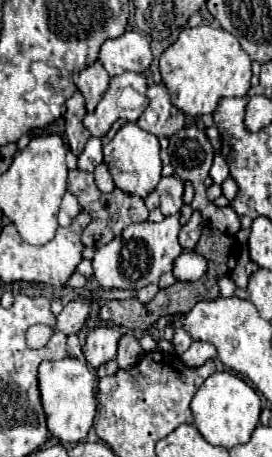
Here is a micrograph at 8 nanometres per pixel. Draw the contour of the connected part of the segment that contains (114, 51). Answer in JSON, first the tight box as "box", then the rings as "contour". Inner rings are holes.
{"box":[100,31,152,77],"contour":[[[126,31],[118,39],[110,39],[100,49],[100,63],[110,77],[122,75],[124,71],[144,73],[152,63],[150,43],[136,31]]]}

